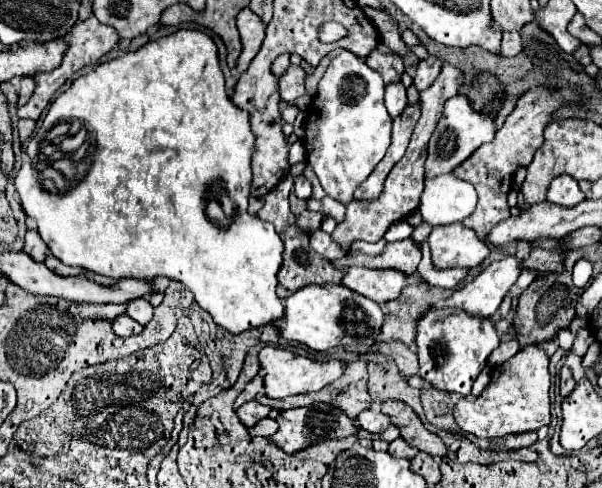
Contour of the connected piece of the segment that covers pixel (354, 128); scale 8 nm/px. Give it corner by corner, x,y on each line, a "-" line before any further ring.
351,53
337,55
319,81
317,95
307,111
303,145
307,161
321,181
325,193
341,203
351,203
355,189
369,177
391,145
391,115
383,103
383,79
367,63

